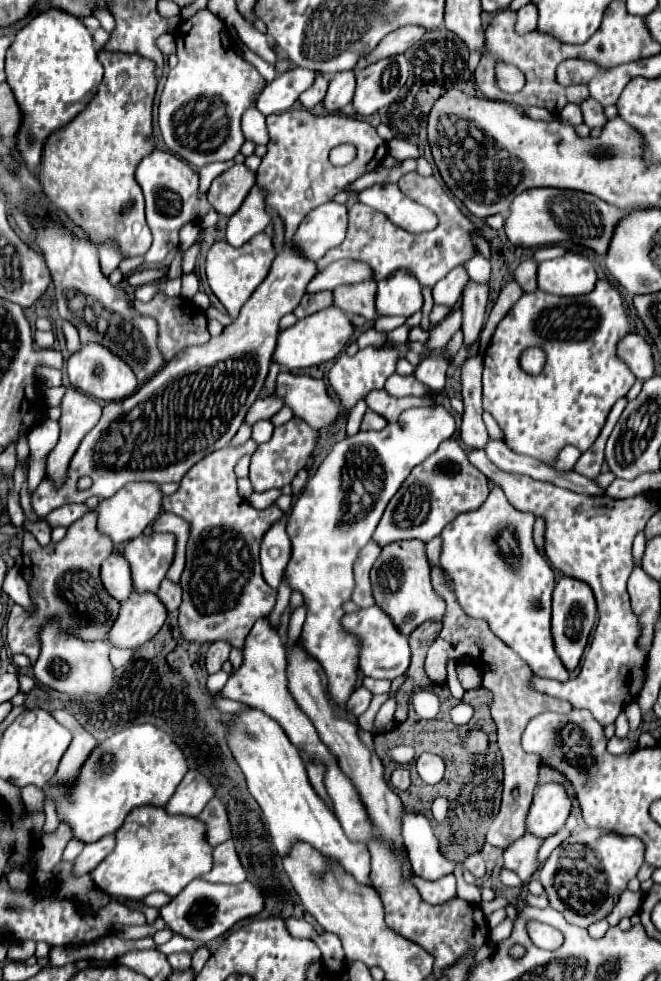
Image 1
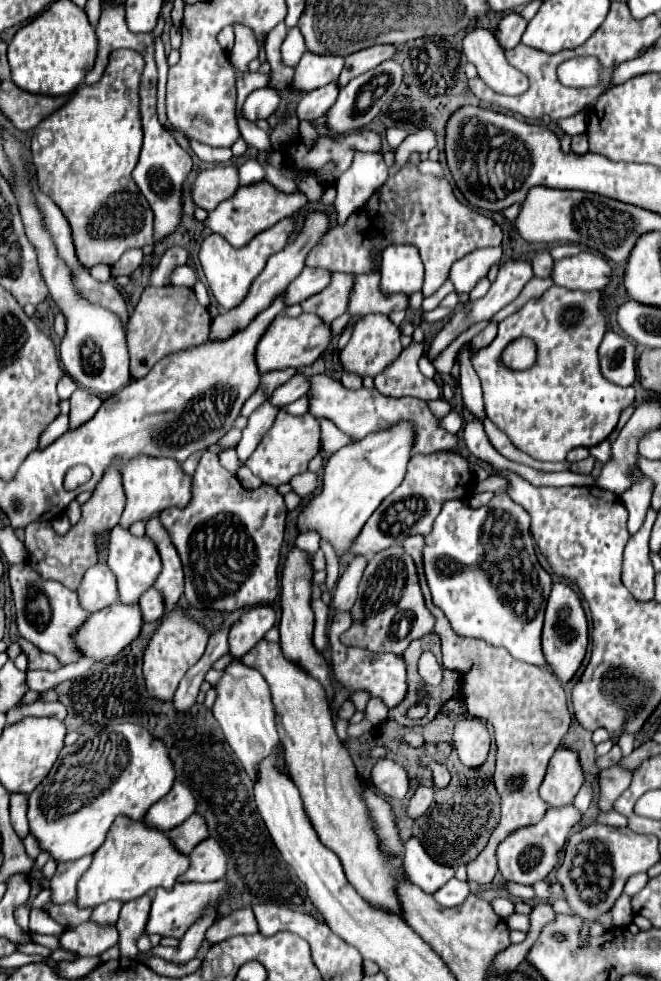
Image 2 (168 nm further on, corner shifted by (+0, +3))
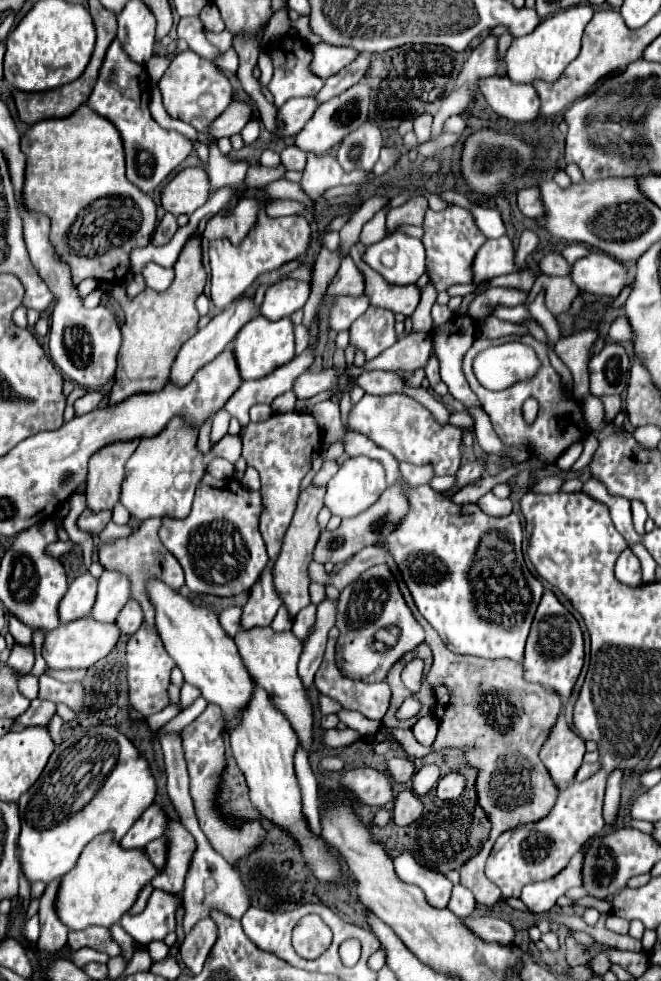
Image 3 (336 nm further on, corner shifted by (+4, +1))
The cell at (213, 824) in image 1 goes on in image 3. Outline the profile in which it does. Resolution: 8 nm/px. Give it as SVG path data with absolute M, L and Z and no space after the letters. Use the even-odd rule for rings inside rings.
M161 836L161 838L157 838L157 840L153 840L153 842L149 842L147 846L145 846L145 852L149 854L149 858L153 860L153 864L157 866L157 868L163 868L165 864L167 864L167 838L165 836Z

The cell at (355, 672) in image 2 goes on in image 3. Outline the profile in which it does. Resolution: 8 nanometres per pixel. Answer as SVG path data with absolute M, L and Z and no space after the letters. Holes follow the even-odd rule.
M333 628L329 630L329 640L327 640L327 650L325 650L325 658L315 674L315 686L321 694L329 696L329 698L335 698L343 708L347 710L357 710L361 714L365 714L367 718L373 718L373 720L381 720L389 708L389 700L391 700L391 688L387 682L377 682L377 684L369 684L369 682L361 682L361 680L353 680L353 678L347 678L341 668L337 666L337 660L335 660L335 644L337 644L337 638L339 638L339 630Z

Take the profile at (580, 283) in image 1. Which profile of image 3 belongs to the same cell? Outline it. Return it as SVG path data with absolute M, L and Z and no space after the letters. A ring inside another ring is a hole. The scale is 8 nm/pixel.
M591 252L571 266L571 280L581 292L597 296L619 296L621 288L631 284L633 278L625 264L603 252Z

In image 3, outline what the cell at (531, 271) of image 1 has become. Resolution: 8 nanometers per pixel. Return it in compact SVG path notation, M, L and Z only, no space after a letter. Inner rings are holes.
M547 254L539 262L539 270L547 276L567 276L571 266L561 258L561 254Z

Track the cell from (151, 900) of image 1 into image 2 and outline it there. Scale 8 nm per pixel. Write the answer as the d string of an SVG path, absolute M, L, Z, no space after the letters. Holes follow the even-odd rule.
M111 900L111 902L97 906L89 920L95 922L95 924L115 924L117 918L119 918L119 910L121 910L121 902Z

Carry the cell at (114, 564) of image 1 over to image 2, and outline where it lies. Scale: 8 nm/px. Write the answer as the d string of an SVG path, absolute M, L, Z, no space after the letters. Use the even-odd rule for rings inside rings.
M95 564L89 568L77 588L79 604L87 612L97 612L117 602L117 580L113 572L109 572L107 564Z

